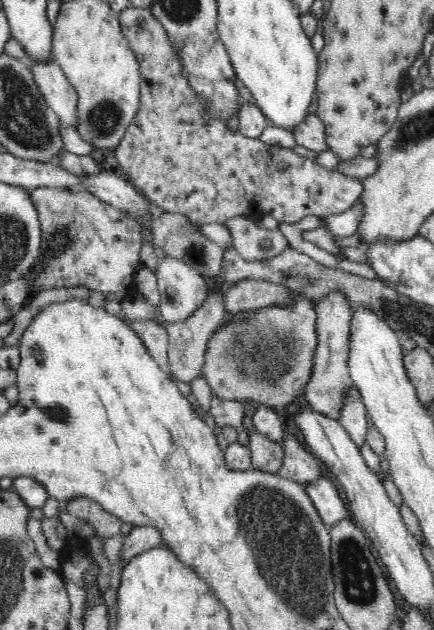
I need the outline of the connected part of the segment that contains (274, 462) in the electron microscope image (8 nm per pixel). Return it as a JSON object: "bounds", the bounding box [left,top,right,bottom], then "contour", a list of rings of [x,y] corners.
{"bounds":[242,429,284,474],"contour":[[[244,429],[242,437],[250,448],[253,469],[279,474],[284,460],[282,441],[281,443],[274,443],[260,432],[252,433],[249,438],[249,435],[245,435],[246,432],[247,429]]]}

